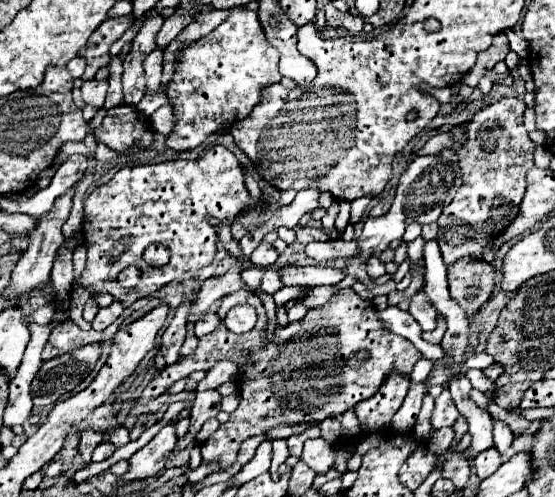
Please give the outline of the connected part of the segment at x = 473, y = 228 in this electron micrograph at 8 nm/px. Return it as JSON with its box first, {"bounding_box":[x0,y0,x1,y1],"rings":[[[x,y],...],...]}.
{"bounding_box":[417,98,535,264],"rings":[[[501,98],[487,108],[479,110],[467,130],[465,146],[453,146],[445,134],[437,134],[425,142],[423,148],[417,150],[419,156],[437,154],[441,148],[455,148],[459,154],[459,164],[463,172],[463,184],[457,190],[455,198],[439,216],[439,236],[437,240],[445,244],[441,248],[443,262],[451,264],[463,256],[477,256],[481,258],[493,240],[497,228],[499,234],[517,218],[519,204],[525,194],[525,174],[533,168],[533,150],[535,144],[531,142],[525,126],[523,126],[523,112],[525,102],[521,98]]]}

